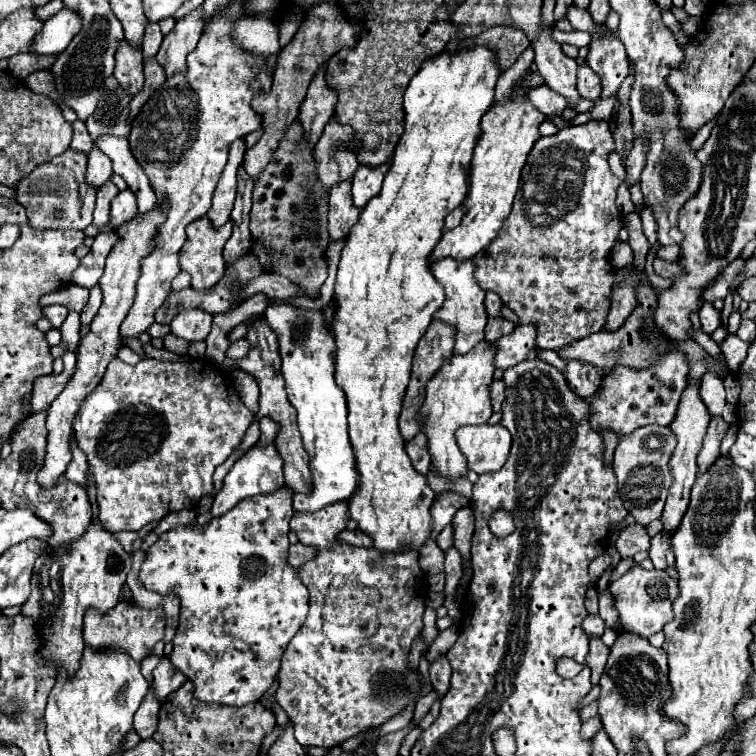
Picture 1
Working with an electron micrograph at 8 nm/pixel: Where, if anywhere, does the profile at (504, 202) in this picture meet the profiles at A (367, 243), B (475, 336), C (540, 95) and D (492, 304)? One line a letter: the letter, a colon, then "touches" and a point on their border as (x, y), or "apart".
A: touches (472, 153)
B: touches (452, 258)
C: touches (535, 106)
D: apart

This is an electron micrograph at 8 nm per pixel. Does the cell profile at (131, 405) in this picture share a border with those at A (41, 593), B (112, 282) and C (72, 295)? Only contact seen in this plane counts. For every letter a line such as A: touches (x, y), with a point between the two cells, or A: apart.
A: touches (105, 526)
B: touches (87, 396)
C: apart

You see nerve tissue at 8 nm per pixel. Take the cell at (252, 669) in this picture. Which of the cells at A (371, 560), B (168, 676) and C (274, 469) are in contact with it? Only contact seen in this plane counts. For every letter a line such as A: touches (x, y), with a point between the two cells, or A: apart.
A: touches (302, 623)
B: touches (175, 668)
C: touches (248, 497)

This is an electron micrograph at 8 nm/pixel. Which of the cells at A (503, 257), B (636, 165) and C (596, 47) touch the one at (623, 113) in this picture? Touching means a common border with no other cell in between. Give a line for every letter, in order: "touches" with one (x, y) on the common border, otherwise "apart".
A: touches (611, 135)
B: touches (630, 149)
C: touches (621, 84)

